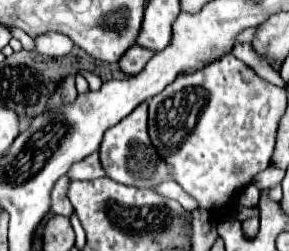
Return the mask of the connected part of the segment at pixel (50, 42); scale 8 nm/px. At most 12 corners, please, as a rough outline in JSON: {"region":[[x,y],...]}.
{"region":[[59,32],[35,38],[35,50],[45,56],[65,56],[73,50],[71,38]]}

